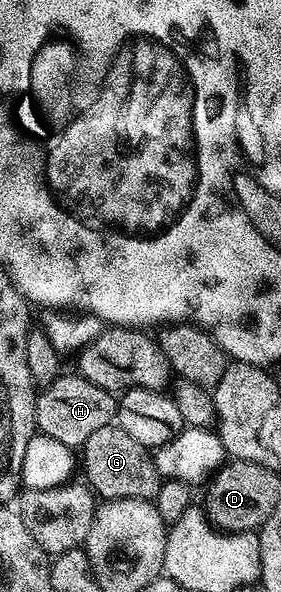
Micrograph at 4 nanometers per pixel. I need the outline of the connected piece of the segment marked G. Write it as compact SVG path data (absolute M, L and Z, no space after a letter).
M114 423L107 427L99 427L87 438L87 443L80 446L79 465L85 468L84 480L98 498L107 501L119 499L156 498L159 487L163 484L161 472L155 467L153 453L140 445L127 431Z

